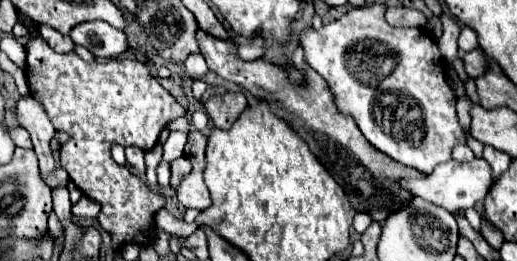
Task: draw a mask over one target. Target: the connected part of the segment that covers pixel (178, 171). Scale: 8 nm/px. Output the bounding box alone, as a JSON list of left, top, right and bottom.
[170,156,190,188]

